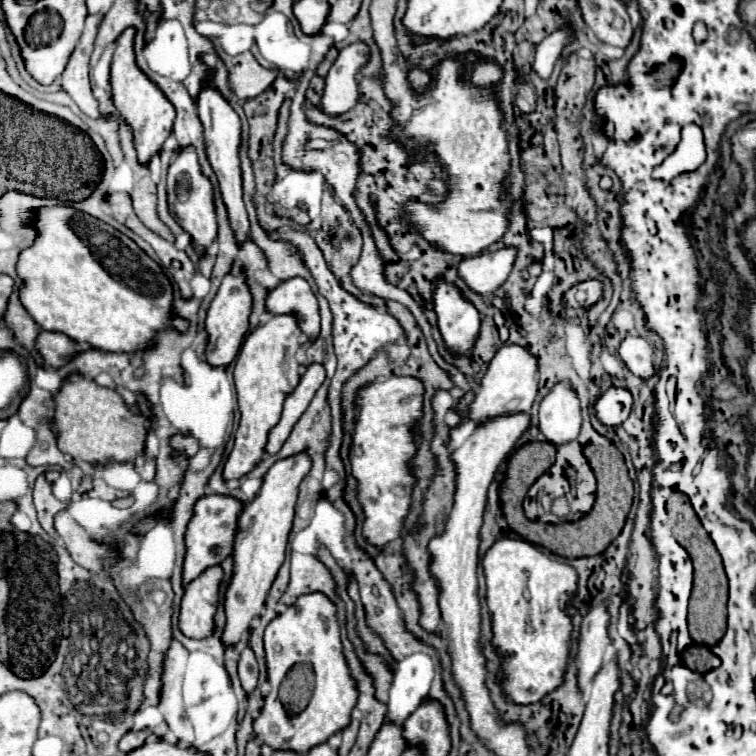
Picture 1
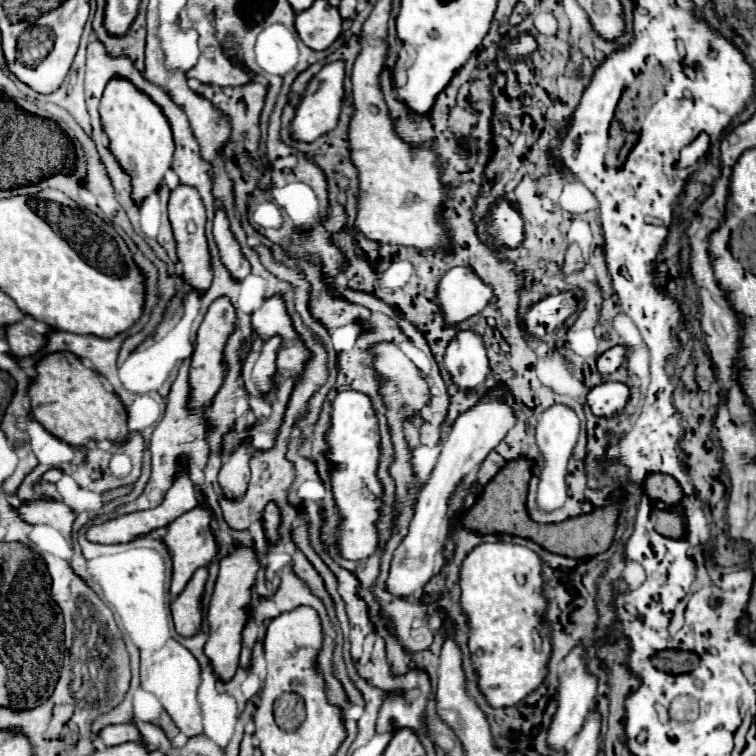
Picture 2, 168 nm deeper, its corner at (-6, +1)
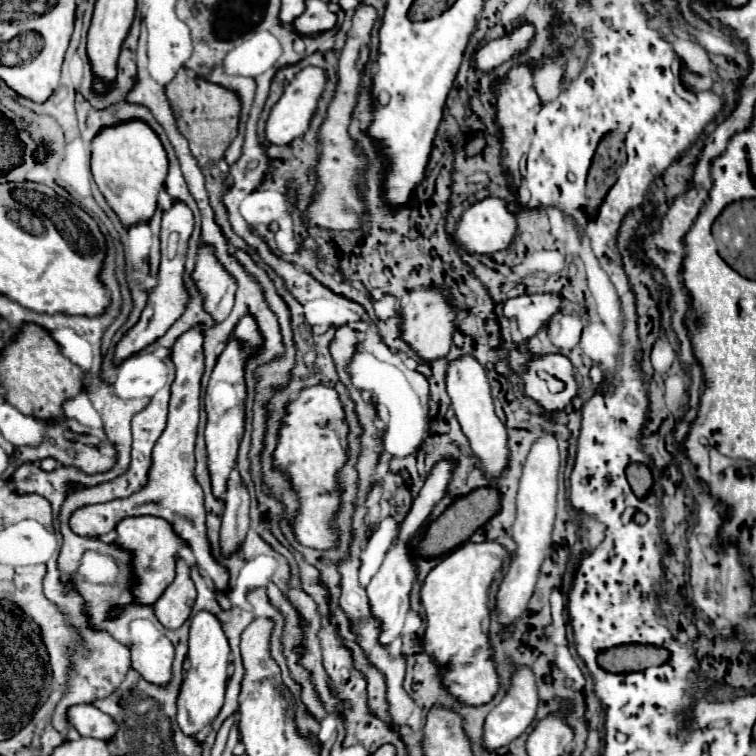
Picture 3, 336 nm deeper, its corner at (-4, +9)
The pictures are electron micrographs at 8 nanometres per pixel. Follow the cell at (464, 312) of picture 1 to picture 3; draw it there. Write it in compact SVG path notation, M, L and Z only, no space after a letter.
M460 355L452 361L448 361L446 367L446 391L452 401L452 409L456 411L456 417L462 425L462 431L470 439L474 455L480 459L480 467L486 477L496 483L502 469L508 465L508 447L506 447L506 427L500 423L500 419L494 413L492 395L490 395L490 383L484 367L474 359L474 355Z

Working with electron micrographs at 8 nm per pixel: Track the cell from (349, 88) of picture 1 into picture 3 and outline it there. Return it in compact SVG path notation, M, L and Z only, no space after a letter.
M306 67L302 69L284 89L284 95L280 97L280 101L272 107L268 123L266 123L266 137L270 143L276 145L286 145L298 137L302 137L308 127L310 127L310 119L314 117L314 111L318 107L318 99L322 97L322 91L326 89L326 73L320 67Z

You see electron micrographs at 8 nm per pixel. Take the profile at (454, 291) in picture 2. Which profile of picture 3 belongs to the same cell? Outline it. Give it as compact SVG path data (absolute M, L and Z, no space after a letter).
M430 285L430 287L420 287L412 293L408 293L404 297L404 301L400 301L400 315L402 315L402 339L406 343L410 343L418 355L426 361L434 361L440 357L446 357L452 345L452 333L456 329L454 321L458 317L458 307L454 307L454 303L450 303L450 291L446 287L440 285Z

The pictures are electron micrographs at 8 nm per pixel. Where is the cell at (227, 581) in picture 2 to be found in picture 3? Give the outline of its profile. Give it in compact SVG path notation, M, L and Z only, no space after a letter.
M200 611L194 615L190 625L190 641L188 641L188 659L192 669L184 675L184 687L178 697L178 725L186 735L196 735L202 727L210 725L222 703L228 685L228 665L230 665L230 645L226 633L222 629L220 619L210 611Z

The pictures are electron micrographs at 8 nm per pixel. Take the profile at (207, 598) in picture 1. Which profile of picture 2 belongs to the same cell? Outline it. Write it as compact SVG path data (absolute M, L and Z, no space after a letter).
M206 567L196 569L192 579L186 583L184 591L170 603L174 629L182 637L192 637L200 629L200 623L202 623L200 599L204 593L206 579L208 579Z

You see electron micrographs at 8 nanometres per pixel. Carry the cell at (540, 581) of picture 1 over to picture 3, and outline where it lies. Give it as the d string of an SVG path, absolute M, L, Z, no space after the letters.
M466 541L464 545L456 547L448 557L444 557L428 573L428 577L424 579L424 585L422 585L420 601L422 601L422 609L424 609L424 617L426 617L426 633L424 633L422 641L426 647L426 653L430 653L440 667L446 665L446 669L442 669L442 681L448 687L448 691L466 705L490 703L500 689L500 675L494 665L494 651L492 651L490 635L488 635L488 629L482 627L482 621L490 619L490 607L488 607L490 593L488 591L490 591L492 581L500 573L502 563L506 563L508 557L510 555L504 549L504 545L500 545L496 541L482 541L482 543Z

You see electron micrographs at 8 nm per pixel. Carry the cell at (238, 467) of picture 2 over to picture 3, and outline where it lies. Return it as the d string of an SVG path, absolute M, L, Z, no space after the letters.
M228 479L224 495L224 517L220 529L224 553L232 553L244 541L248 531L248 511L250 511L250 495L246 485L242 481Z

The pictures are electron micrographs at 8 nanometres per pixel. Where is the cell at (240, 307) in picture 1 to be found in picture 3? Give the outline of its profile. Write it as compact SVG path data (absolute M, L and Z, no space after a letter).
M192 327L186 331L172 347L172 361L176 365L176 379L172 383L170 397L170 417L168 425L158 439L152 451L152 469L148 477L148 485L126 499L116 499L102 505L88 505L74 511L70 517L70 527L76 535L82 537L100 537L116 529L116 525L134 515L152 515L162 517L172 523L174 531L188 541L190 549L196 555L196 563L200 571L206 575L208 587L214 591L216 599L226 605L226 595L230 591L230 573L222 563L214 557L212 545L206 529L206 509L204 509L204 493L194 475L194 443L198 429L198 413L200 413L200 379L204 375L204 331L200 327Z

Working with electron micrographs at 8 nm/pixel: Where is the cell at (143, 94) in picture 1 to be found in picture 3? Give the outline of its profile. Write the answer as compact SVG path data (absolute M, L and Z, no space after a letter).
M142 119L120 121L102 127L92 139L92 175L110 207L126 227L150 221L156 211L158 193L168 173L168 157L160 137Z

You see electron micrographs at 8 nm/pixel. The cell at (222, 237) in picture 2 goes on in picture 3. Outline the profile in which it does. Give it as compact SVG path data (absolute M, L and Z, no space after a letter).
M200 245L194 279L204 295L206 311L212 313L216 321L224 321L234 307L234 293L238 289L238 283L214 253L216 249L212 245Z

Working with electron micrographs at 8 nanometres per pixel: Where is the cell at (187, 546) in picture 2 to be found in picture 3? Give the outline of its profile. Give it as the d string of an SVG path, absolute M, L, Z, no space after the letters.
M158 517L122 519L116 531L118 531L116 543L136 553L134 559L134 567L138 573L138 585L134 589L136 599L140 603L156 603L162 597L162 591L166 591L166 587L174 581L178 551L182 547L188 547L188 543L174 531L174 527L170 527L170 523L166 523L166 519L158 519Z

